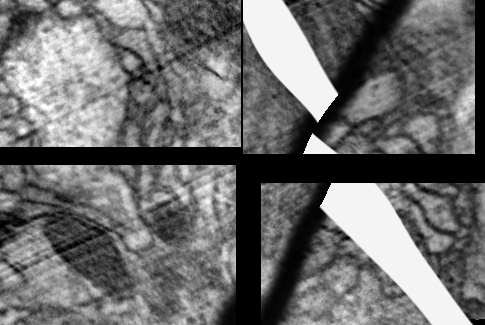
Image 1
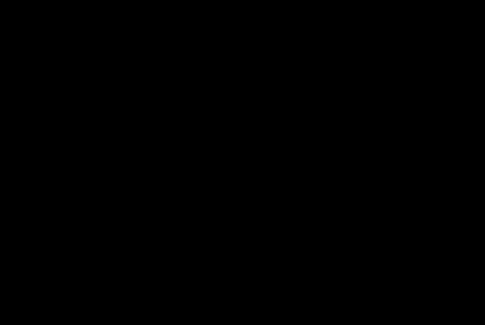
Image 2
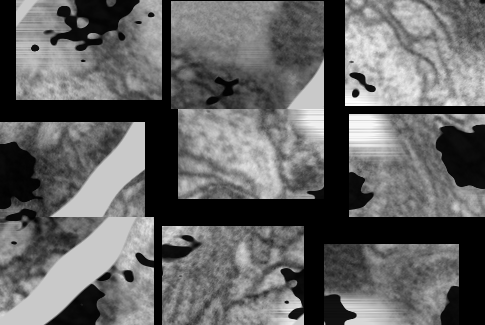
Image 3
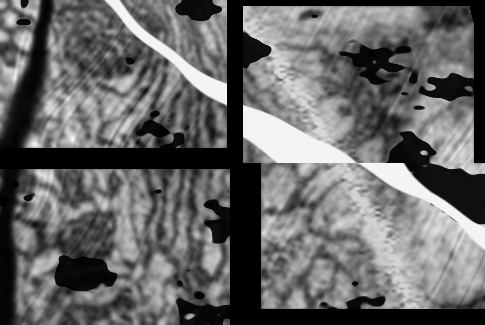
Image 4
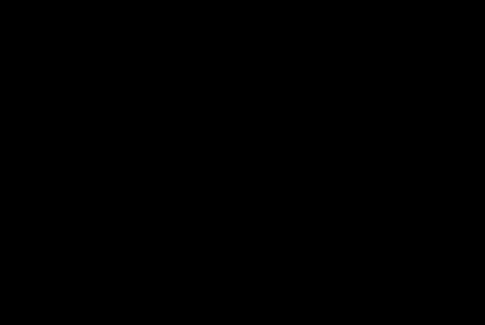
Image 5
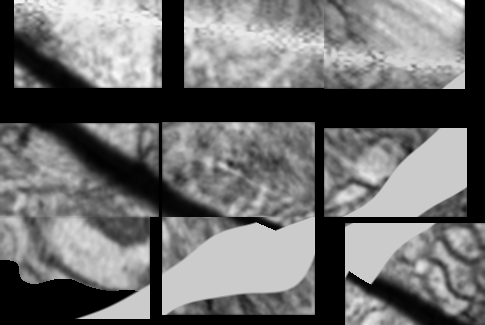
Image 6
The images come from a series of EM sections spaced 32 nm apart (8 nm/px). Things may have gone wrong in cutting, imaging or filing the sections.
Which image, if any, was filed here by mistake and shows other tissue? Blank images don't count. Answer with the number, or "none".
none

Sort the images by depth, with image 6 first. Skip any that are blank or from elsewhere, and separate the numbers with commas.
6, 3, 1, 4

